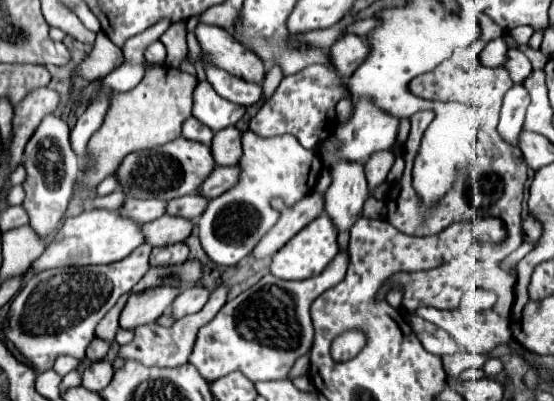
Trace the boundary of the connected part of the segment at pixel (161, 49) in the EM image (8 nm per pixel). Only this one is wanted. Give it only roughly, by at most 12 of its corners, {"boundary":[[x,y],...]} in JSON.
{"boundary":[[161,41],[145,49],[145,59],[151,63],[165,61],[167,49]]}

